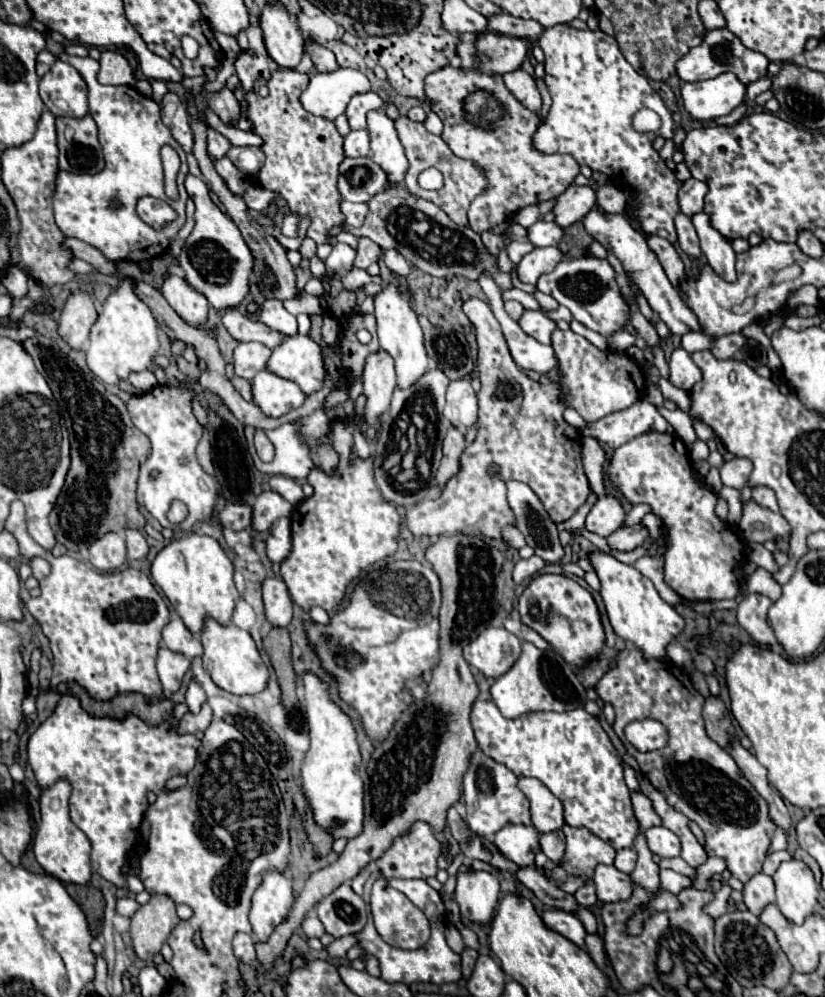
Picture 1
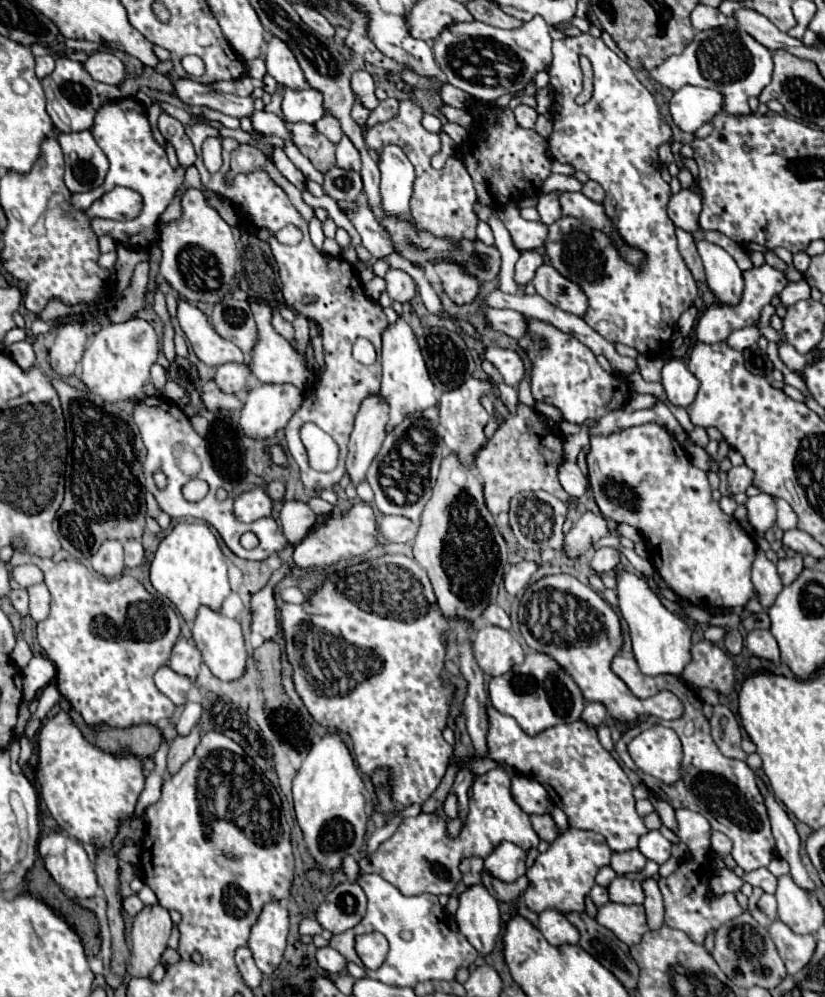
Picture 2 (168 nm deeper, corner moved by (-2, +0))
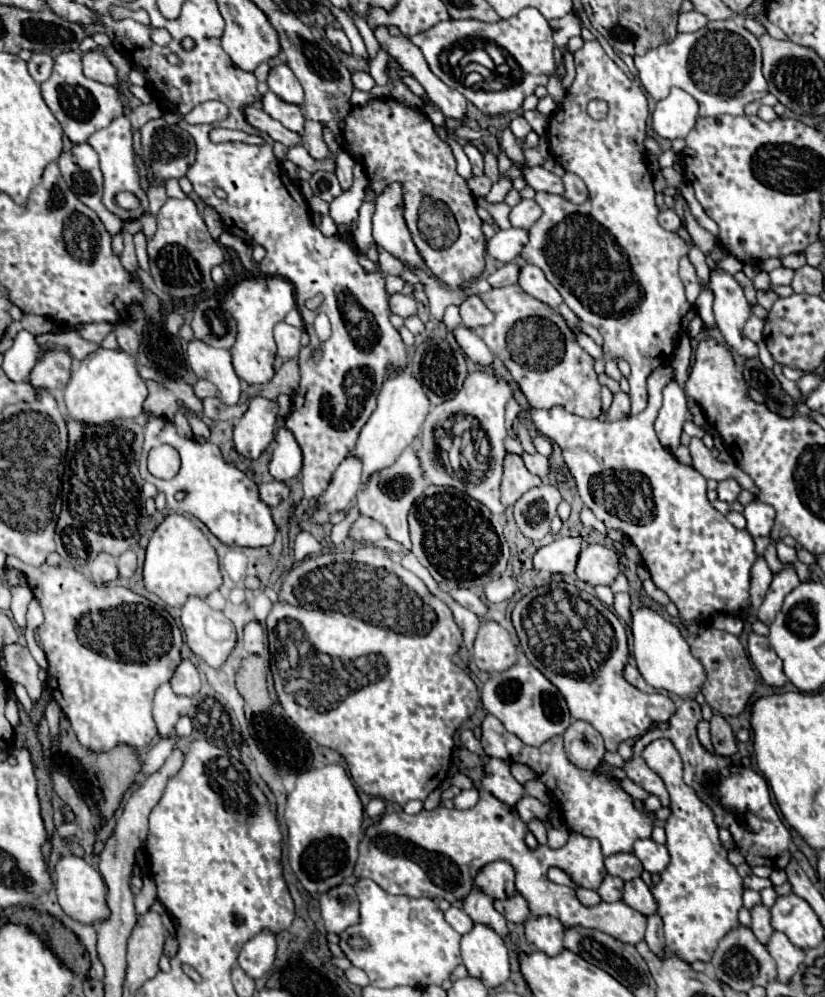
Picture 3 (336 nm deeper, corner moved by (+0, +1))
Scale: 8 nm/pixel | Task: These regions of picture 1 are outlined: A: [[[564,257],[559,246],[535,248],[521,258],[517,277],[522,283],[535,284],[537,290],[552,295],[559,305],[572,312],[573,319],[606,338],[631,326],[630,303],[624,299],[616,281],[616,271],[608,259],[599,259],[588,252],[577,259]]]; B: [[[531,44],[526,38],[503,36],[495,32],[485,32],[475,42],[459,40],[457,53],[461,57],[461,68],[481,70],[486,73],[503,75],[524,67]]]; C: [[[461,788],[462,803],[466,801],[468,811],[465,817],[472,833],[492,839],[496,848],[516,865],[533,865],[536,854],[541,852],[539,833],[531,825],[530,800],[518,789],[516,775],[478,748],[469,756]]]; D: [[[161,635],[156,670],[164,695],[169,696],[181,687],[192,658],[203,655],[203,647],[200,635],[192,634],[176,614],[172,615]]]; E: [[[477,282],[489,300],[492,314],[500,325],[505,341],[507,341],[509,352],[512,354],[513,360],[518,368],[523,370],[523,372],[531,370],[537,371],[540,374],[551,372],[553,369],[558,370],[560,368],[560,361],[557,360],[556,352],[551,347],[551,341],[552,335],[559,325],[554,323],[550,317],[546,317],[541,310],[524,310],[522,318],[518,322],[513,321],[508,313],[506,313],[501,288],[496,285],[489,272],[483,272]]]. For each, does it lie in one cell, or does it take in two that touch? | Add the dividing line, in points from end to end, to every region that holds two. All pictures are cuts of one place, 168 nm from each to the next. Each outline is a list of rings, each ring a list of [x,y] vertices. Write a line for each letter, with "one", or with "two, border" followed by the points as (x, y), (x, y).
A: two, border (563, 257), (549, 272), (542, 274), (537, 279), (536, 284)
B: one
C: two, border (530, 824), (507, 823), (492, 838)
D: two, border (162, 642), (167, 648), (179, 652), (190, 660)
E: two, border (518, 322), (519, 326), (526, 333), (543, 344), (550, 344)

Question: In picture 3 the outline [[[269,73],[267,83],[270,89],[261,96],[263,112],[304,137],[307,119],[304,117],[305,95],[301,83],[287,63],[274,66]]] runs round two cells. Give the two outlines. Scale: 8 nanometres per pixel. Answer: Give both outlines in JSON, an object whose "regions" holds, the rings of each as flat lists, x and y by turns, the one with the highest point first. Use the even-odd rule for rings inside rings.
{"regions":[[[287,63,274,66,269,73,267,78,269,91,274,92,284,102,303,105,304,90]],[[271,91,261,96,261,101,263,112,266,112,273,120,280,122,288,130,304,137,307,119,304,117,303,105,284,102]]]}

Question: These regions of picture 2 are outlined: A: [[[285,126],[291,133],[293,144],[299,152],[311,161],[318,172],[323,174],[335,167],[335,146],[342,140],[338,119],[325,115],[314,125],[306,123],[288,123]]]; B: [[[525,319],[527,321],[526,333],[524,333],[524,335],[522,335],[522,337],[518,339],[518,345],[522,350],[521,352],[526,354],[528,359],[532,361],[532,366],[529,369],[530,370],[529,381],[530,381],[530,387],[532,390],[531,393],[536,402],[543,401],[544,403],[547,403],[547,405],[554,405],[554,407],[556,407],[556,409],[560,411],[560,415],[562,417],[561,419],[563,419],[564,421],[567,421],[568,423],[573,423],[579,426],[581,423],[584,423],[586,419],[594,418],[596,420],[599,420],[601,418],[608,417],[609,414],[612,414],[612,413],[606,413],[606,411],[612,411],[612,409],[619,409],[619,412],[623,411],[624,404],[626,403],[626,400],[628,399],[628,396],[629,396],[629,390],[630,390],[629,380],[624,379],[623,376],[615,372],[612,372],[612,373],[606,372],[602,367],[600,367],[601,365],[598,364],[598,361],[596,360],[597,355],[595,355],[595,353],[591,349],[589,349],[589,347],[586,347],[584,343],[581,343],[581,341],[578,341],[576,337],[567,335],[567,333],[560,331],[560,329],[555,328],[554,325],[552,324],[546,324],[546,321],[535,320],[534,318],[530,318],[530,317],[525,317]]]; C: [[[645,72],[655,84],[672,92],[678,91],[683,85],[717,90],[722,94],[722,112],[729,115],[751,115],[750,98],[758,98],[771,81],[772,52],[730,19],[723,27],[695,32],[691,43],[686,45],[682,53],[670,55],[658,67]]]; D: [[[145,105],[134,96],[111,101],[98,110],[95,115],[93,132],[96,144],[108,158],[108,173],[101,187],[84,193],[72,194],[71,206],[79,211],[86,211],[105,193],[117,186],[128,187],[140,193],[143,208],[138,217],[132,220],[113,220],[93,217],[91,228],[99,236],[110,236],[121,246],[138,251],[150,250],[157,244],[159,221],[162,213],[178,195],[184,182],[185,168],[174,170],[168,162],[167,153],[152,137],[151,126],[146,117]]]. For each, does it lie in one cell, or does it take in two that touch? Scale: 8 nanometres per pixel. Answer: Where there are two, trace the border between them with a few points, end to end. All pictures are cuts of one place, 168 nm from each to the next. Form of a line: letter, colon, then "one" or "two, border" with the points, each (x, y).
A: two, border (314, 125), (319, 132), (335, 145)
B: one
C: one
D: one

